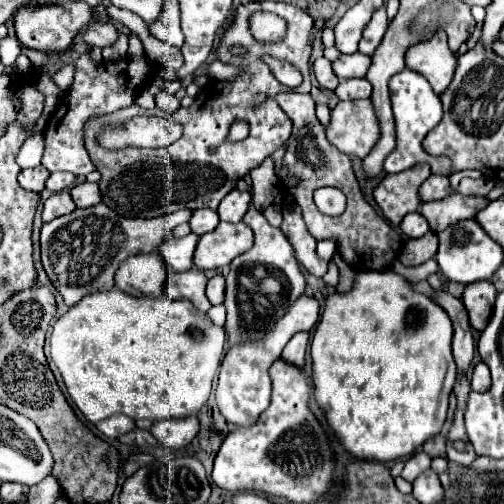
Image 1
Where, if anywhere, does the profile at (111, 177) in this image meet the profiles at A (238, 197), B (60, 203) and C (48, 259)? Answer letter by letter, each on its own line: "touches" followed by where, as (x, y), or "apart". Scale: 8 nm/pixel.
A: touches (224, 196)
B: apart
C: touches (143, 217)

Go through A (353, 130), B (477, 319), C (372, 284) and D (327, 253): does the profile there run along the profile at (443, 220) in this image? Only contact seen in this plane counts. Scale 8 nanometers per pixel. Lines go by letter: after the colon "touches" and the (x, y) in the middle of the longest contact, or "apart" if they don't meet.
A: apart
B: apart
C: apart
D: apart

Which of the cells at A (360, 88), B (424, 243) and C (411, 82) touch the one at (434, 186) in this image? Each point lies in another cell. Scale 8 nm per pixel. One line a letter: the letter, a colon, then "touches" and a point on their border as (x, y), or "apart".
A: apart
B: apart
C: touches (440, 174)

